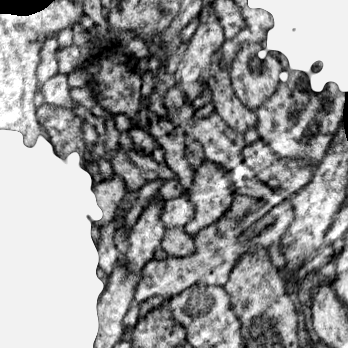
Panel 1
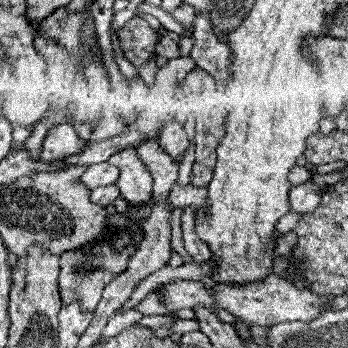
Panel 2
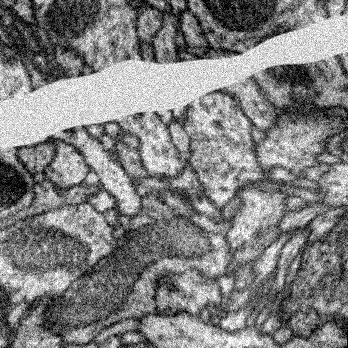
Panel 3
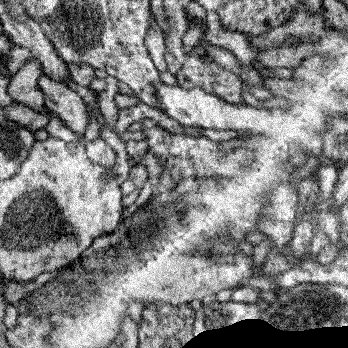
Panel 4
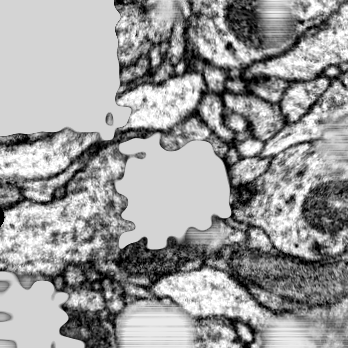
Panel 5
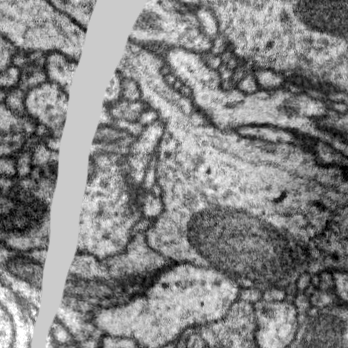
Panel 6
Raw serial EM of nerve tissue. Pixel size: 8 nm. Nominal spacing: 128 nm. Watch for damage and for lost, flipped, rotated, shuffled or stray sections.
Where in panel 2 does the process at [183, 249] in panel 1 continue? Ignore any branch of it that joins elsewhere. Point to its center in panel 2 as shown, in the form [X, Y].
[106, 196]

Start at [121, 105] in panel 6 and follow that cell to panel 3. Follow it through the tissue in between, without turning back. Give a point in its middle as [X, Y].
[43, 256]

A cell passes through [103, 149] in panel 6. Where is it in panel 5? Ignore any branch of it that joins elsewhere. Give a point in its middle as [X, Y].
[245, 171]

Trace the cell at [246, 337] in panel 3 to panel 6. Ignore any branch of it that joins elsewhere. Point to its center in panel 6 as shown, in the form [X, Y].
[185, 295]

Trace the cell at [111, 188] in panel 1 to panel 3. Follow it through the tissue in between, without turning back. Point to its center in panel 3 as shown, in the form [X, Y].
[86, 11]

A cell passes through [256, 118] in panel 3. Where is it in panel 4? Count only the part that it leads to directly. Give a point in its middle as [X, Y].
[292, 90]

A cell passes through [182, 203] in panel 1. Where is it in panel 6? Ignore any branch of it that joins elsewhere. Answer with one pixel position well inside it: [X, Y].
[46, 104]

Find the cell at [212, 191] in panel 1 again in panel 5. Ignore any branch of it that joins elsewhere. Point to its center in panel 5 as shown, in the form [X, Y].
[300, 97]

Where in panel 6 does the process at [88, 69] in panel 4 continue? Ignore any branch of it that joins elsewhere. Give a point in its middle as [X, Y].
[132, 93]

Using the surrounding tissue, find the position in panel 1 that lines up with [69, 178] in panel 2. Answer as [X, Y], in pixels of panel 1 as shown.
[210, 206]

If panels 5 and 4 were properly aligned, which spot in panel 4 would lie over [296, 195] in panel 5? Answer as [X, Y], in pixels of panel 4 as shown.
[55, 206]

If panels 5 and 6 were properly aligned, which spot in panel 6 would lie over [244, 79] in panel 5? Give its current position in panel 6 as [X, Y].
[158, 74]

